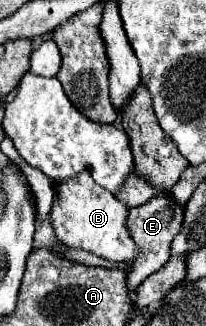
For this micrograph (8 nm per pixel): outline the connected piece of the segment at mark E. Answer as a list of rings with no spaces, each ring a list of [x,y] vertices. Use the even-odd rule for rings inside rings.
[[[156,196],[154,200],[130,208],[128,214],[128,230],[134,238],[134,242],[140,246],[140,254],[136,258],[136,262],[130,264],[130,272],[128,272],[128,288],[130,292],[136,290],[138,284],[142,284],[150,274],[158,272],[170,258],[170,246],[174,236],[182,230],[182,222],[184,222],[184,206],[178,200],[170,200],[168,196]]]

